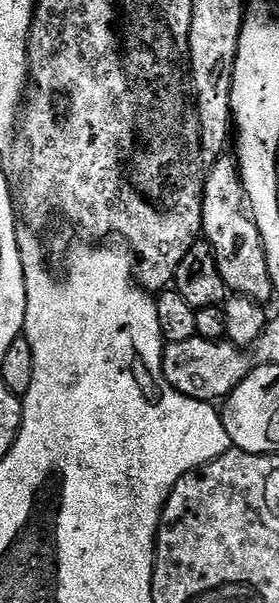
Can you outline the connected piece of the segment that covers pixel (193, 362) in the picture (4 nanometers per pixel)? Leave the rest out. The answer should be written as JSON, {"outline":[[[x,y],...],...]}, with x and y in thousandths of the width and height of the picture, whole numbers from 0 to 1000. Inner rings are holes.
{"outline":[[[724,557],[670,561],[670,567],[595,570],[577,585],[584,620],[642,653],[703,663],[792,667],[821,658],[871,633],[871,627],[900,614],[896,585],[875,577],[846,577],[814,561],[803,564],[746,564]]]}

